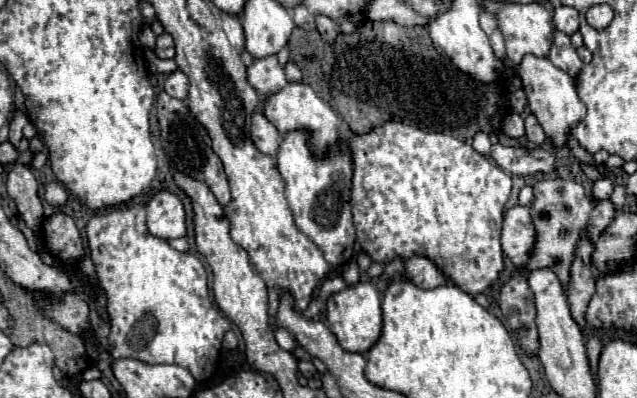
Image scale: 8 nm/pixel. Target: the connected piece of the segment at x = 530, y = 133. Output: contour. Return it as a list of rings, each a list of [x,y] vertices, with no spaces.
[[[530,114],[524,122],[526,122],[526,138],[528,138],[530,142],[534,142],[534,144],[542,144],[542,142],[546,140],[546,132],[544,132],[542,126],[538,124],[536,116]]]

